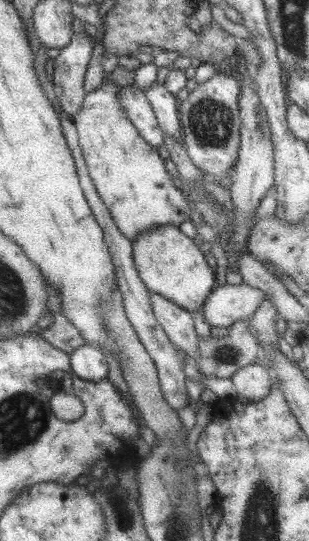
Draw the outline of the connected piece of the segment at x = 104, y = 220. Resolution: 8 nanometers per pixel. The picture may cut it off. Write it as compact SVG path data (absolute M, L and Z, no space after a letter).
M56 110L56 113L66 145L69 147L71 156L74 160L79 186L83 191L83 196L91 209L91 214L93 214L95 222L99 224L101 230L103 231L103 241L105 242L105 246L107 246L107 250L111 256L111 261L113 261L114 276L117 280L117 288L119 288L119 292L121 293L122 308L125 317L133 327L135 334L137 334L139 342L144 346L147 354L152 358L153 364L156 368L158 384L160 385L160 390L166 400L166 403L172 409L177 411L189 402L185 388L186 378L184 377L181 358L175 352L175 348L171 344L171 341L167 338L164 328L159 325L159 322L157 322L157 320L155 320L155 316L153 316L153 310L151 310L151 304L149 304L150 294L141 283L137 270L135 270L135 266L133 264L131 241L129 241L126 237L123 237L123 235L118 231L118 228L112 221L109 209L103 204L100 196L96 193L92 180L88 175L88 168L84 163L82 150L80 149L80 144L78 143L76 128L72 121L73 118L66 115L63 111Z

